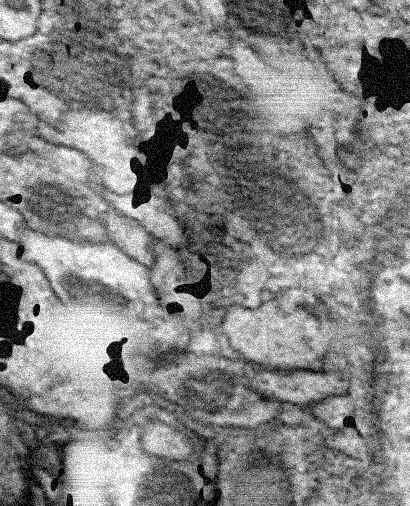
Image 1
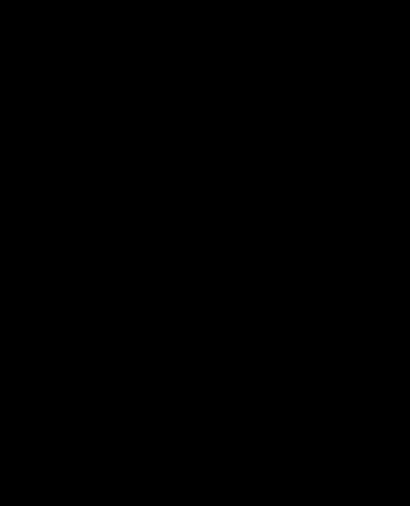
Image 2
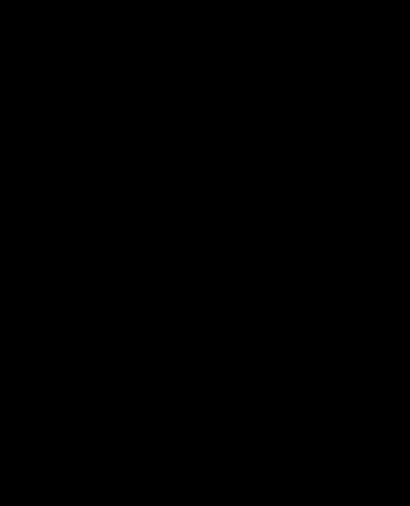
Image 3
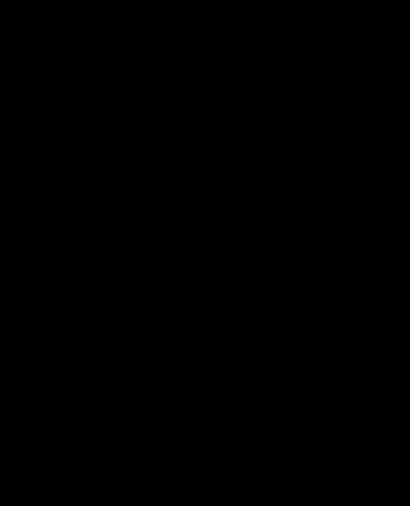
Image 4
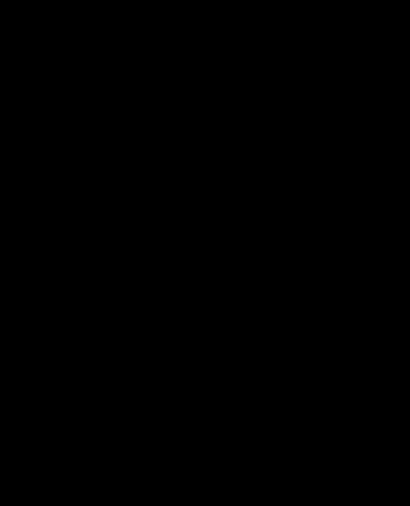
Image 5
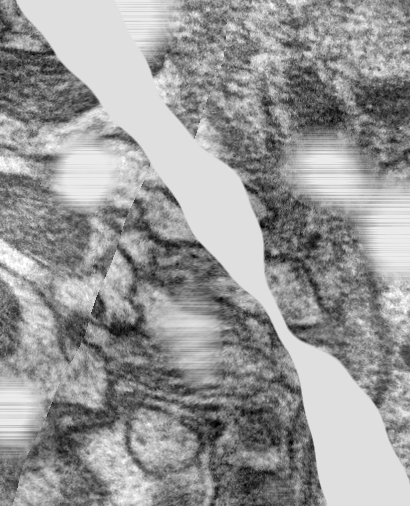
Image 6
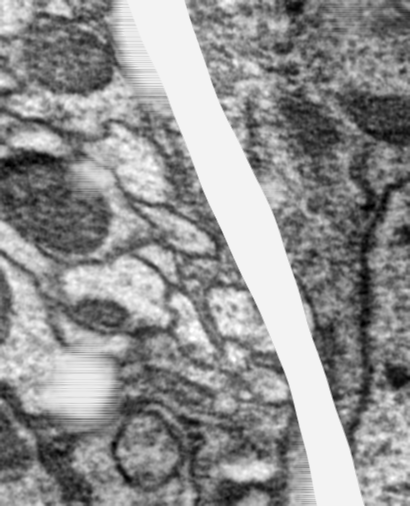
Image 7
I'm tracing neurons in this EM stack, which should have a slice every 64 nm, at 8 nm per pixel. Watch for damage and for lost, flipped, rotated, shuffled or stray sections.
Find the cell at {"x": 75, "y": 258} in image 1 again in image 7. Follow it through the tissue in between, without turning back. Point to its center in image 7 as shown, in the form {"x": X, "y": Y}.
{"x": 129, "y": 295}

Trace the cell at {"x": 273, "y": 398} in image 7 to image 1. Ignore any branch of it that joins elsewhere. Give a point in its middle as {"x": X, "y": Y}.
{"x": 337, "y": 413}

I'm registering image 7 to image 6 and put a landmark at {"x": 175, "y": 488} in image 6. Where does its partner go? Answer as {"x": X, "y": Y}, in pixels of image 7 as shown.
{"x": 154, "y": 497}

